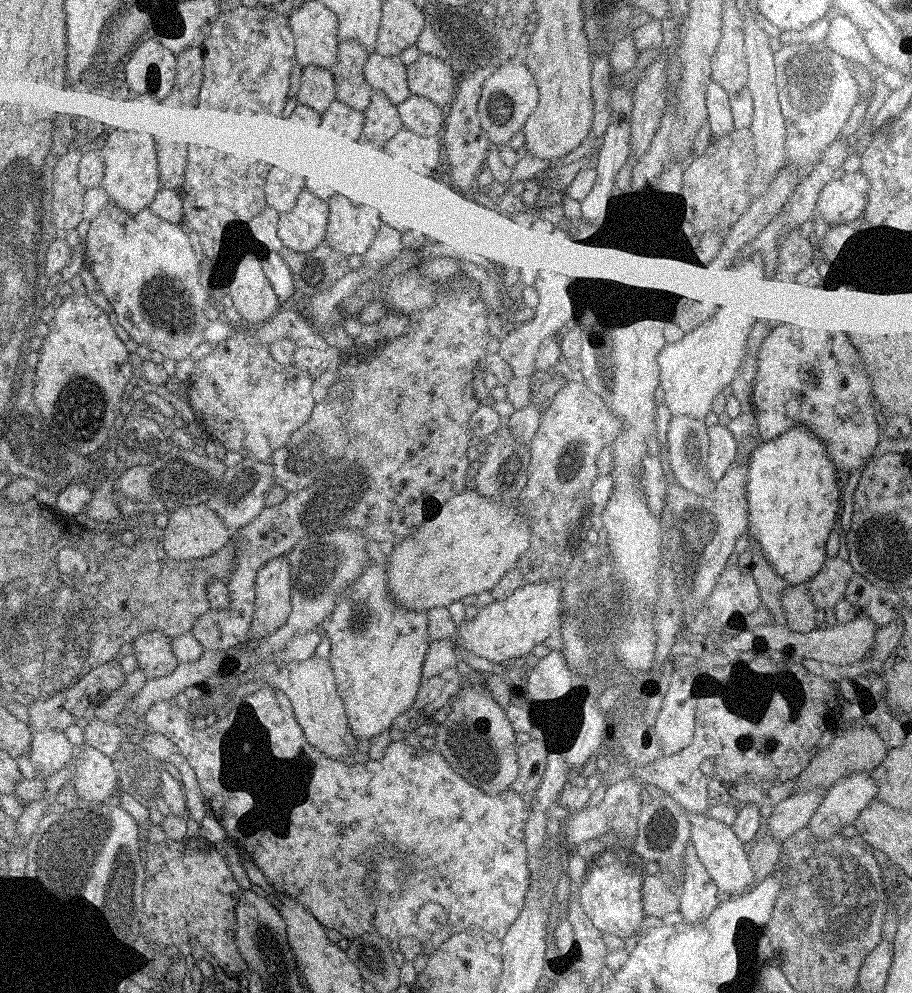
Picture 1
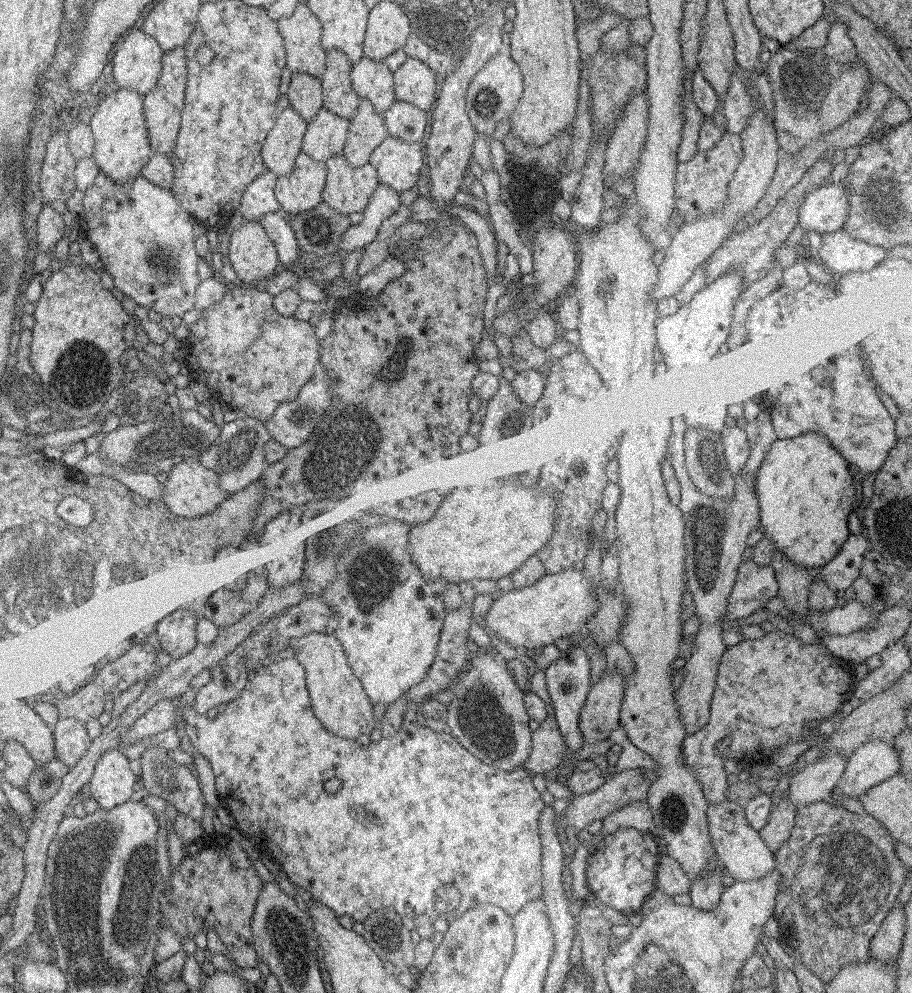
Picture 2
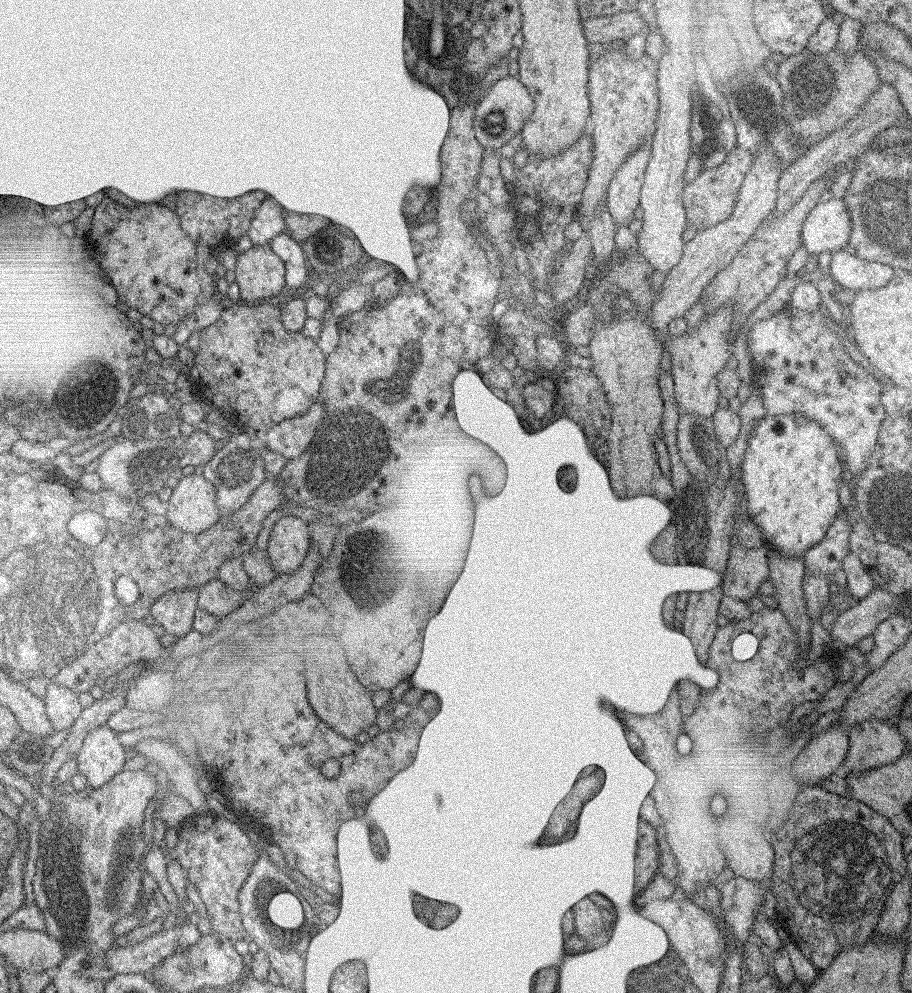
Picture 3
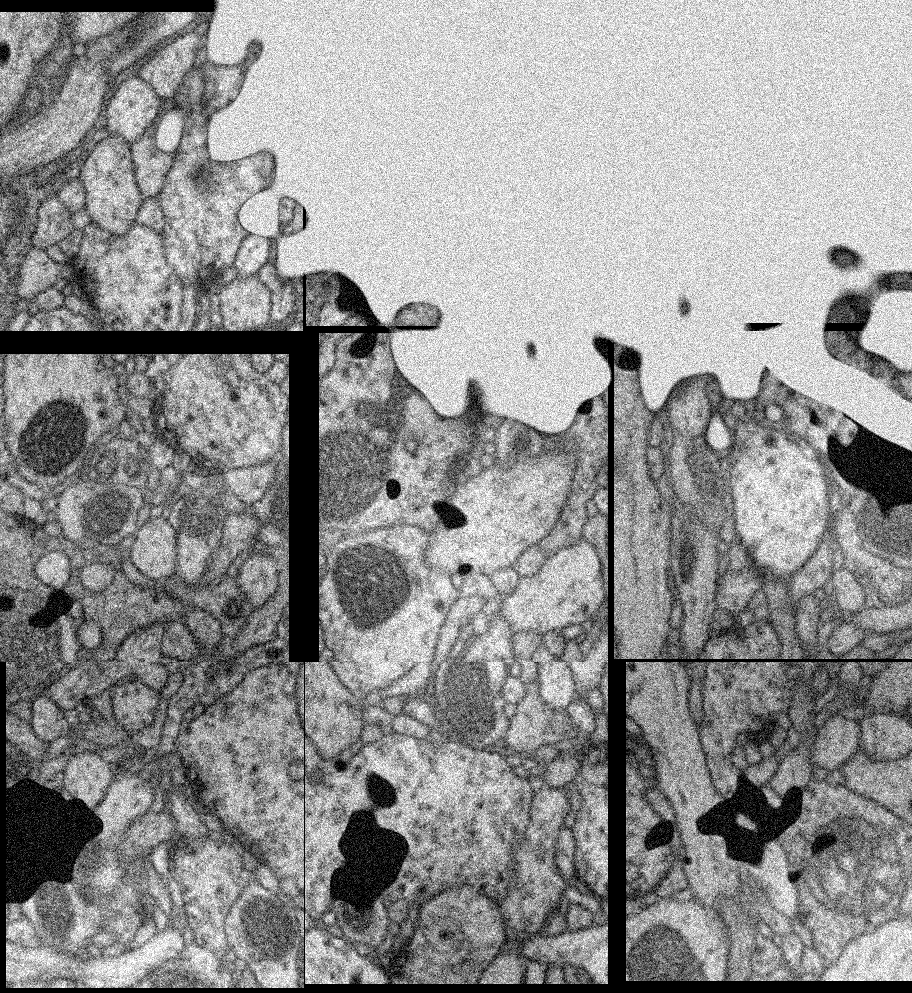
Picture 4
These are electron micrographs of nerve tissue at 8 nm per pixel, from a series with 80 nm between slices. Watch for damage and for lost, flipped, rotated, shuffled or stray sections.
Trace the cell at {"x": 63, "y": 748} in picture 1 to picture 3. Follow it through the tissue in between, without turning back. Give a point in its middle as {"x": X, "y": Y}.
{"x": 63, "y": 707}

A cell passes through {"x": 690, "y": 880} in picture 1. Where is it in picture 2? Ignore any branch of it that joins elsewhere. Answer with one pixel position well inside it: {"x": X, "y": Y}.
{"x": 705, "y": 891}

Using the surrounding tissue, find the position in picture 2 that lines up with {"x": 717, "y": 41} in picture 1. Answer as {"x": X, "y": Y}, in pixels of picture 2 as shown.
{"x": 707, "y": 44}

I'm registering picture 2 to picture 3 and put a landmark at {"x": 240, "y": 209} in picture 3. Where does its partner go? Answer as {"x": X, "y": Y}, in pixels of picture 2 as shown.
{"x": 233, "y": 191}

